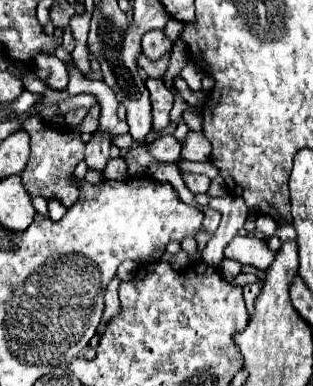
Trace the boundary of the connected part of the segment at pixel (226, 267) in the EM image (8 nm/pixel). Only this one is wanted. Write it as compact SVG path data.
M224 258L224 262L220 264L220 274L222 274L222 278L224 278L226 282L232 282L232 278L234 278L236 274L240 274L240 268L242 268L240 262L234 262L234 260Z

